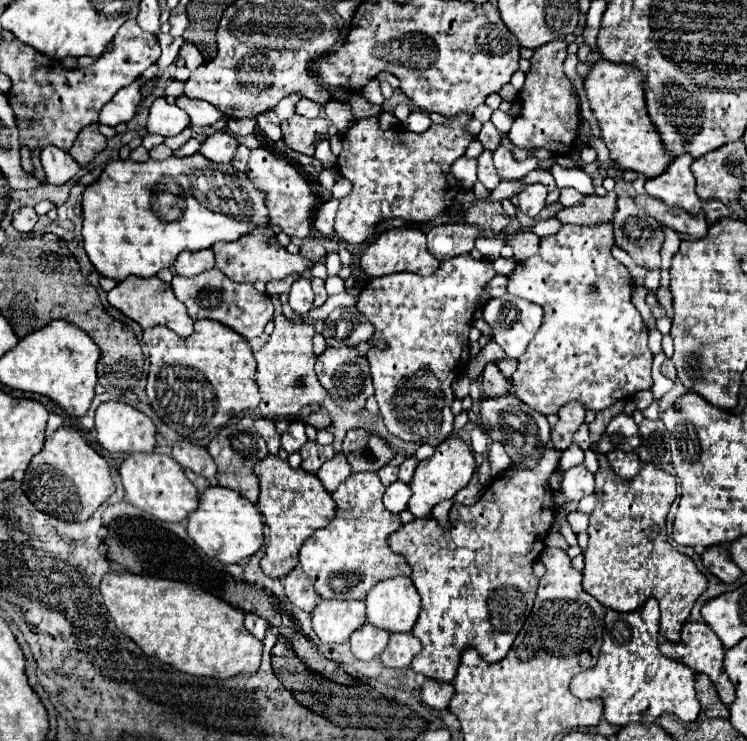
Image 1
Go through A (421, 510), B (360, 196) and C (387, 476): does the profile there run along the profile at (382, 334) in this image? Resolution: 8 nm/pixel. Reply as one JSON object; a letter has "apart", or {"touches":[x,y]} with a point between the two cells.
{"A":{"touches":[443,440]},"B":"apart","C":"apart"}

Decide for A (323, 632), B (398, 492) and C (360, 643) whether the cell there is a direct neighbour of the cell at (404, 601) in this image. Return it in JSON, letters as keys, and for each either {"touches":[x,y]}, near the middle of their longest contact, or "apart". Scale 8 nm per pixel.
{"A":{"touches":[365,610]},"B":"apart","C":{"touches":[378,627]}}

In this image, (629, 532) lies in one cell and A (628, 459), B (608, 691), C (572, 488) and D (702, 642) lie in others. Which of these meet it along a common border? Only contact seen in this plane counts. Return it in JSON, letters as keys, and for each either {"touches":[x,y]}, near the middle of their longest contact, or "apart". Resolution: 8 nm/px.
{"A":{"touches":[616,473]},"B":{"touches":[639,607]},"C":{"touches":[594,483]},"D":{"touches":[680,636]}}

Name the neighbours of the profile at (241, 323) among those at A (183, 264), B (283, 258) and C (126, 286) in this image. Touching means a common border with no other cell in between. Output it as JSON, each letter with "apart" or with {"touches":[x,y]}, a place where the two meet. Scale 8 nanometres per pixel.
{"A":{"touches":[194,275]},"B":{"touches":[231,278]},"C":{"touches":[181,303]}}

